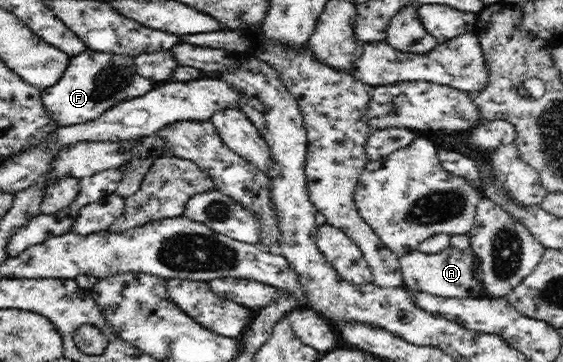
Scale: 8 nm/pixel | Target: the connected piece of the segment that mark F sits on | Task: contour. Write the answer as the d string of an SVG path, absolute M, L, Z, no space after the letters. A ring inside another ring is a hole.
M86 49L80 55L70 58L70 63L57 84L41 90L41 100L60 126L76 125L100 117L123 101L143 96L154 86L156 83L153 78L137 72L134 57L102 49Z

